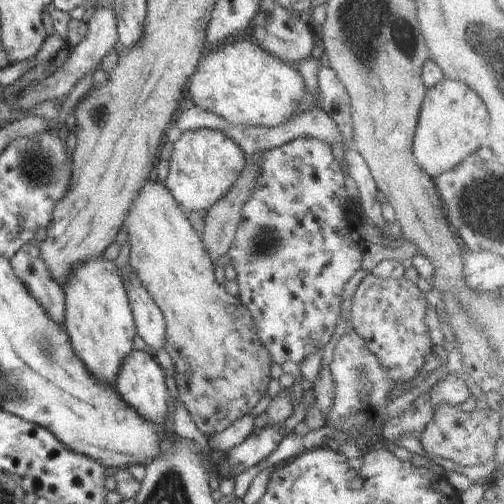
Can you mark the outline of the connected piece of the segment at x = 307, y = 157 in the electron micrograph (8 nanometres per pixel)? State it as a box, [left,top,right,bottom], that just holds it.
[227,138,365,365]

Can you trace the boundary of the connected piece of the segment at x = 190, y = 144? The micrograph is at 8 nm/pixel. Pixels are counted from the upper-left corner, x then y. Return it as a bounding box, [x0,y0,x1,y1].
[163,128,245,214]

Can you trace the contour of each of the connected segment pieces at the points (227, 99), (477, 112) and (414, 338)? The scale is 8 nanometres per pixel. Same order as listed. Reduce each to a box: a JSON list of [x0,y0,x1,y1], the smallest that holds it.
[[185,37,306,127],[413,78,490,180],[351,272,433,384]]

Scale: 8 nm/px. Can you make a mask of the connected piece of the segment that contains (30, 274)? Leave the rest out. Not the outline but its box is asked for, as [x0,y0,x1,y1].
[9,243,65,327]

